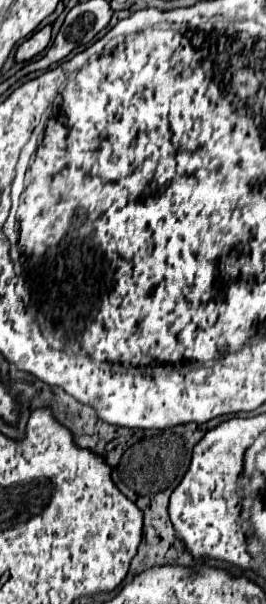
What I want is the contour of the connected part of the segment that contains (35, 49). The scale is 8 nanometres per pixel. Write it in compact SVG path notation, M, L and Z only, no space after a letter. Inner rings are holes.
M50 25L42 27L40 31L36 31L28 41L24 41L18 49L16 49L16 63L22 63L22 61L30 61L32 57L40 55L48 43L50 43Z

